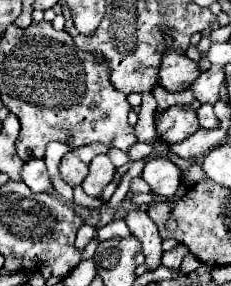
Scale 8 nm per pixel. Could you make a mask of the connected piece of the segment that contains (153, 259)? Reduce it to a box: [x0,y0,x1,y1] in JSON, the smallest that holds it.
[125,206,161,270]

